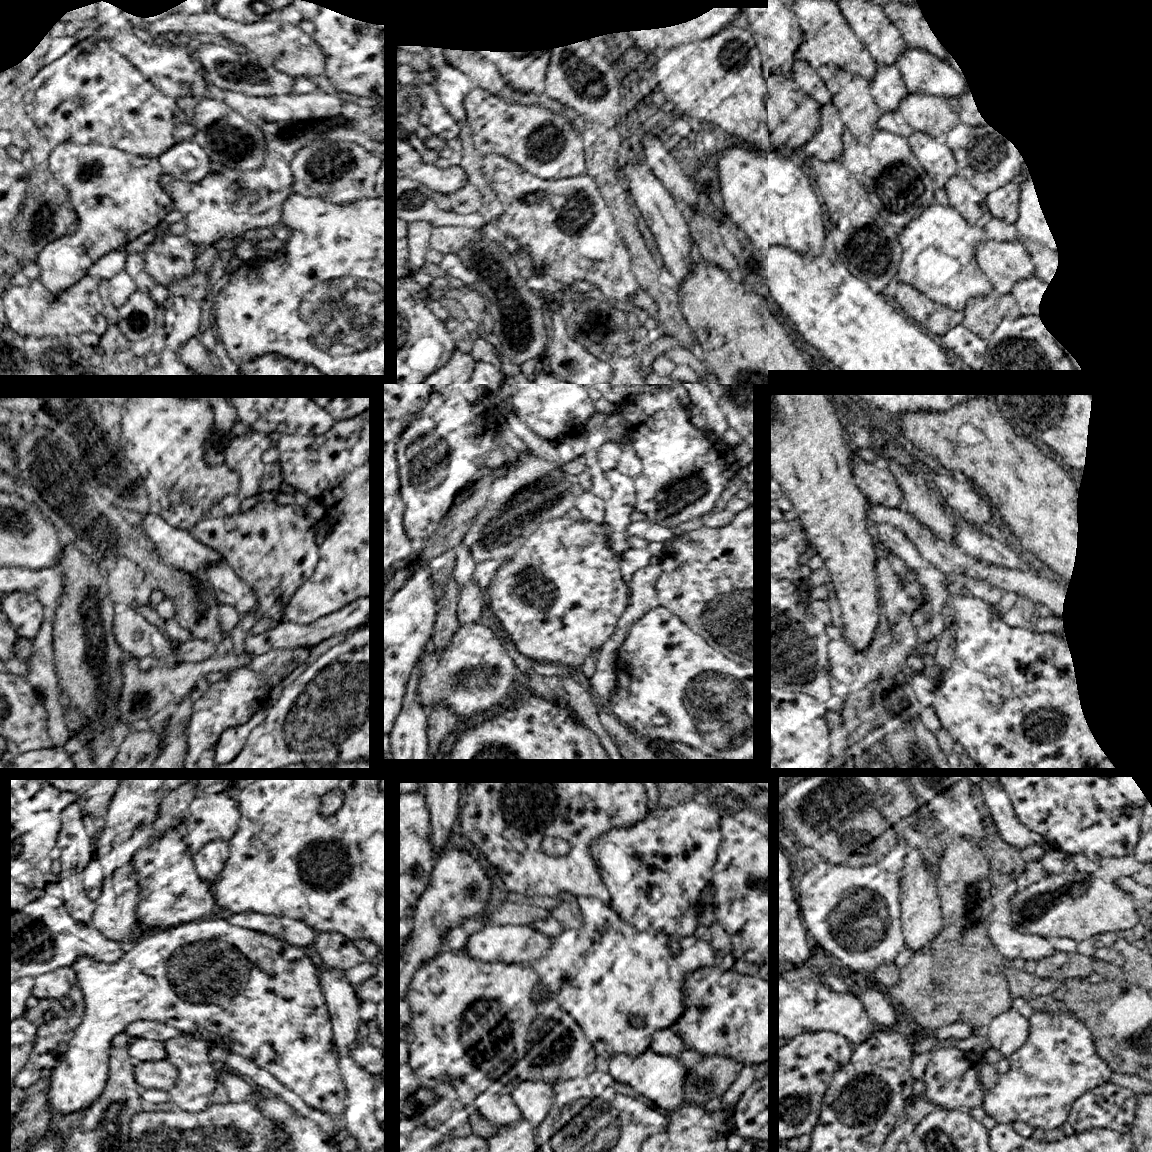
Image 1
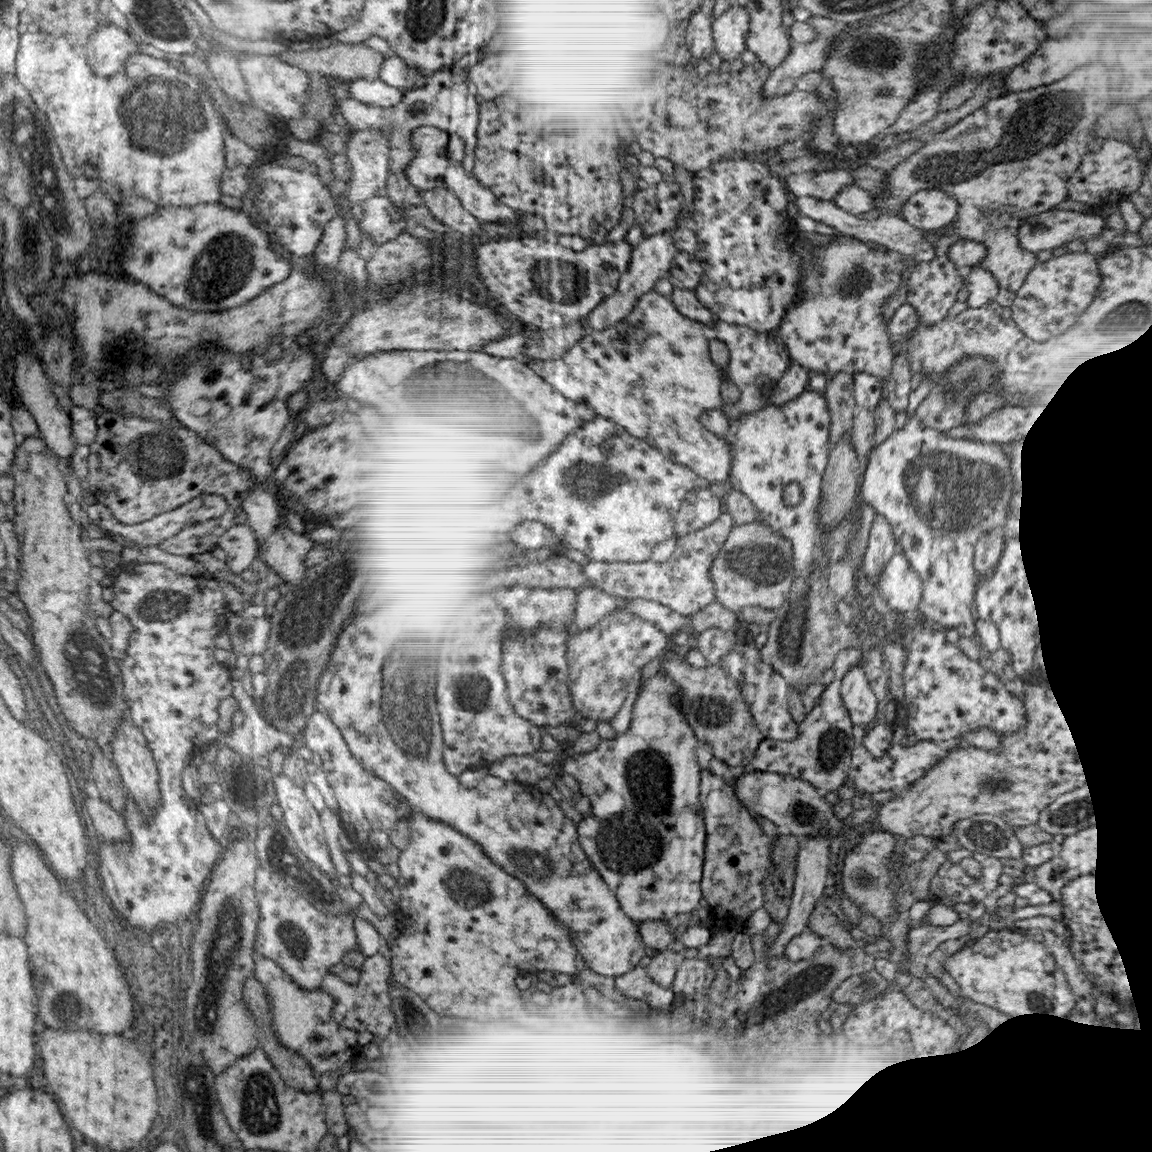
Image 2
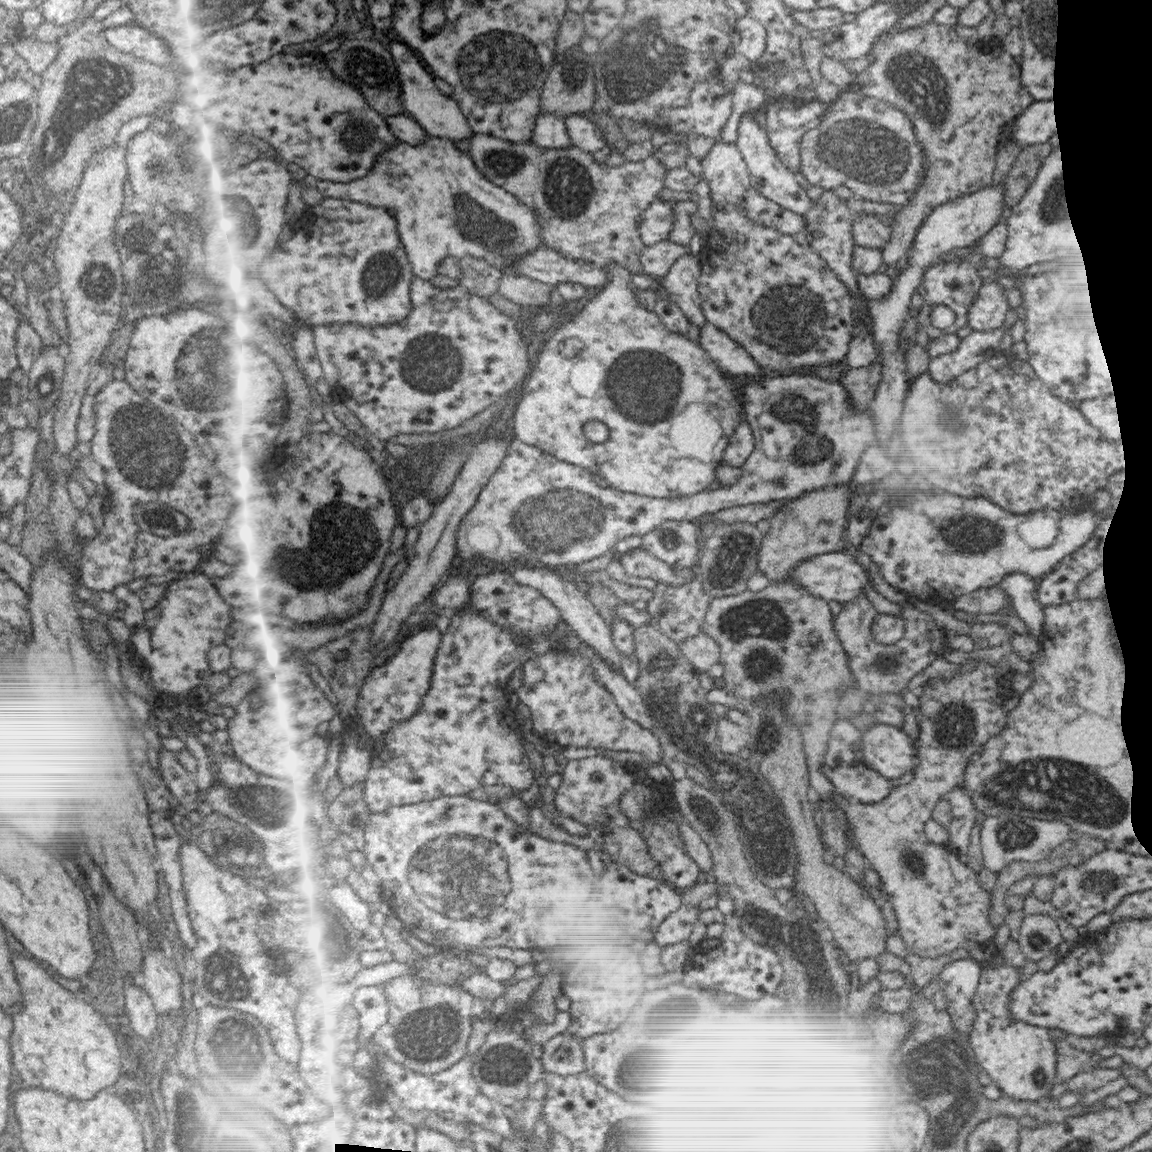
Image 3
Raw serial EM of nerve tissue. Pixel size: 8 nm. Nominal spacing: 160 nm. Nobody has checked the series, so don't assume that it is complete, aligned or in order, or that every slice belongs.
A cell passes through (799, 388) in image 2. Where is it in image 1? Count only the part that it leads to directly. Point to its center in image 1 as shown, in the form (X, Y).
(209, 860)

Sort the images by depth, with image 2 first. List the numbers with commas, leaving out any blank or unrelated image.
2, 1, 3

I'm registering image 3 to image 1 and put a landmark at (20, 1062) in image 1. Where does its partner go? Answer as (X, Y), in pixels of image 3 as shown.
(981, 278)

